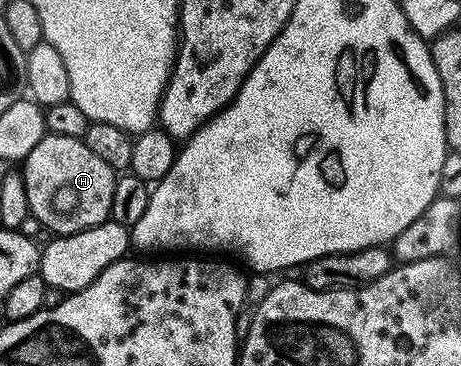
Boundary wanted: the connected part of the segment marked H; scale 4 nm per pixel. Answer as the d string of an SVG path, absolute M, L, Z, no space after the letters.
M47 132L40 144L28 152L26 161L21 163L20 173L24 188L28 188L33 221L47 226L51 235L75 234L110 218L116 172L97 158L81 138Z

